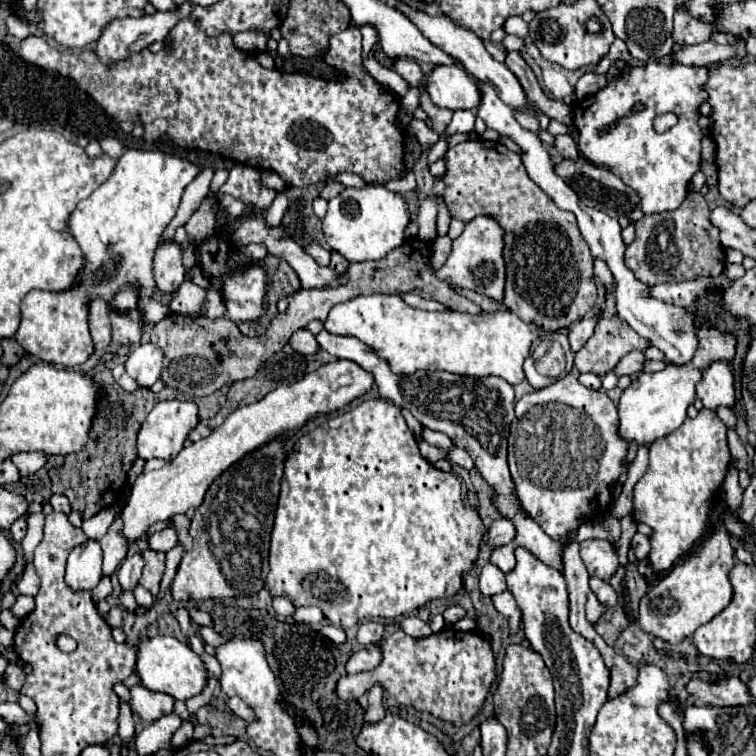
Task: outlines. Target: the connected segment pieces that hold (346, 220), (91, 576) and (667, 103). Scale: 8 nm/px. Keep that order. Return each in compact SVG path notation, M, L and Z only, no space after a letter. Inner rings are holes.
M368 184L364 188L344 188L328 202L328 212L322 220L322 232L328 246L334 252L340 252L348 262L368 262L384 258L390 250L402 246L408 224L408 202L382 184Z
M96 540L76 546L68 556L66 584L76 590L94 590L102 578L102 550Z
M654 62L648 66L634 66L628 70L628 74L618 74L616 78L612 78L600 92L574 104L574 124L580 132L580 154L596 166L606 166L612 174L620 176L626 186L634 188L640 196L644 214L676 210L690 192L690 178L700 170L700 144L704 132L698 126L698 106L706 100L706 92L700 90L706 74L706 68L694 68L684 64L668 66L662 62ZM664 112L678 114L678 124L658 134L654 130L654 118Z

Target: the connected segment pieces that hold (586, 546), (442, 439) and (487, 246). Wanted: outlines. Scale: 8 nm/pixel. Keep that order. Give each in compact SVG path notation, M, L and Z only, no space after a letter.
M586 540L580 544L580 556L590 576L598 576L602 580L610 580L620 562L616 556L616 548L606 540Z
M424 430L424 440L430 444L430 446L436 446L440 450L452 450L452 440L448 440L446 434L442 432L432 432L432 430Z
M478 216L464 226L464 232L452 242L452 252L436 276L456 288L468 288L482 296L502 302L504 296L504 258L502 258L502 228L486 216Z

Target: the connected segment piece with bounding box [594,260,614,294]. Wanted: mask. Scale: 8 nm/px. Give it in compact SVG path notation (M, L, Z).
M596 260L594 262L594 274L596 274L596 278L604 284L604 288L606 288L606 294L612 290L612 282L614 282L614 278L612 278L612 272L608 270L608 266L602 262L602 260Z

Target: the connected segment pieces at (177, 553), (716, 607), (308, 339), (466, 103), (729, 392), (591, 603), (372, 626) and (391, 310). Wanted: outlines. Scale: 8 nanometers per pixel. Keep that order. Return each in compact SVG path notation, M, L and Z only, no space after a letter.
M178 542L168 554L166 554L166 572L164 572L164 578L162 578L162 582L160 582L160 594L156 596L156 600L160 600L160 598L164 598L166 594L168 594L168 590L170 590L170 582L172 582L172 578L174 578L174 574L176 574L176 566L180 564L180 558L182 558L182 542Z
M722 528L714 530L696 546L694 552L680 560L670 570L670 574L666 574L662 582L646 594L646 598L642 598L640 628L672 644L678 644L684 638L692 636L696 628L710 622L732 602L734 590L730 584L730 570L736 566L736 562L738 560L734 554L730 534Z
M306 328L294 332L290 338L290 344L300 354L314 354L318 350L318 342L316 342L314 334L310 334Z
M436 66L426 82L432 102L448 110L476 110L482 92L476 80L460 66Z
M712 362L702 370L702 380L696 384L696 394L704 402L704 408L734 406L734 378L726 362Z
M589 593L587 595L587 607L586 607L586 615L587 619L591 623L596 623L605 612L605 608L603 604L601 604L598 599L595 597L594 593Z
M364 622L358 630L358 642L368 646L368 644L378 644L382 640L384 634L384 626L380 622Z
M368 294L336 304L326 322L326 332L334 336L354 336L384 358L396 374L416 370L444 370L462 376L498 376L508 384L524 380L522 362L530 354L530 344L538 338L534 322L520 320L512 310L464 314L464 312L424 312L414 310L398 296Z

